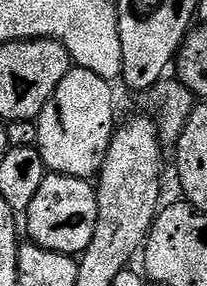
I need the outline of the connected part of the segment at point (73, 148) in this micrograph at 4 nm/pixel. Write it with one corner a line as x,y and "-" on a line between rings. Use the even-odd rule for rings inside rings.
73,67
57,83
57,91
45,103
39,122
38,150
41,159
46,163
48,170
61,175
73,175
74,177
94,178
105,163
105,155
109,151
111,141
115,138
117,120
115,121
115,93
112,82
101,79
101,75
93,75
93,71

